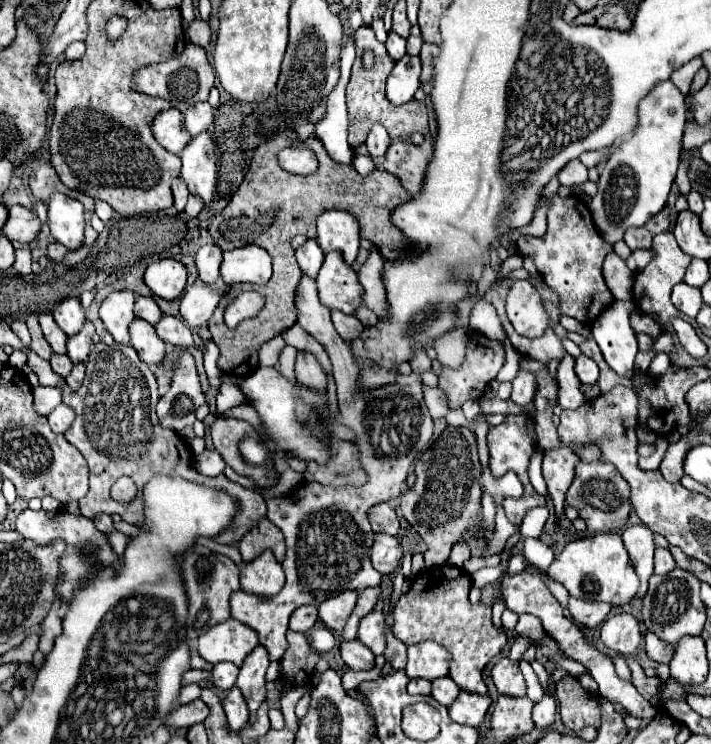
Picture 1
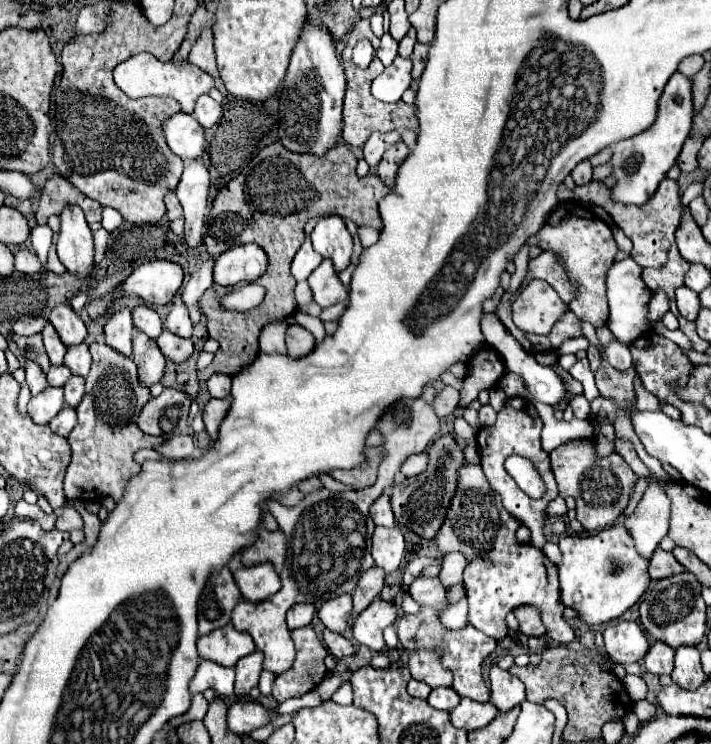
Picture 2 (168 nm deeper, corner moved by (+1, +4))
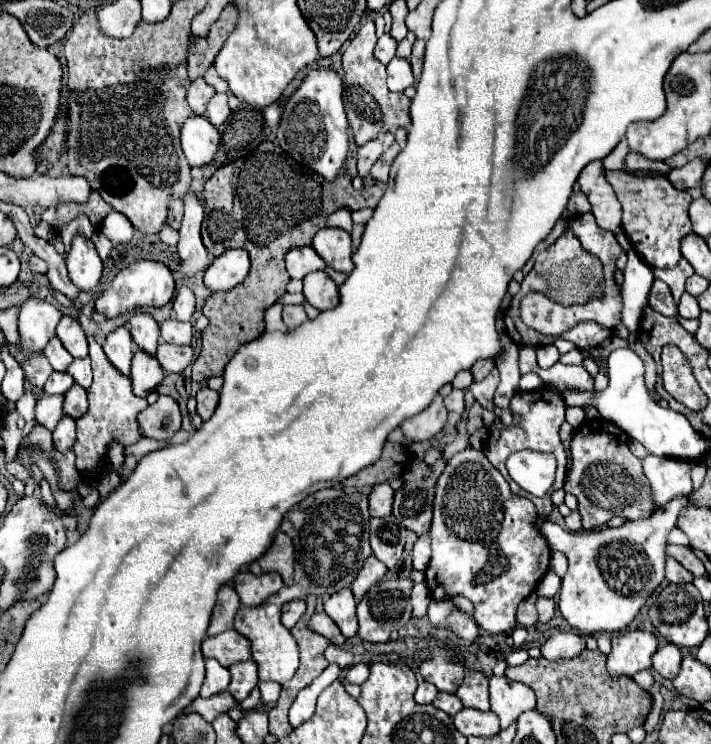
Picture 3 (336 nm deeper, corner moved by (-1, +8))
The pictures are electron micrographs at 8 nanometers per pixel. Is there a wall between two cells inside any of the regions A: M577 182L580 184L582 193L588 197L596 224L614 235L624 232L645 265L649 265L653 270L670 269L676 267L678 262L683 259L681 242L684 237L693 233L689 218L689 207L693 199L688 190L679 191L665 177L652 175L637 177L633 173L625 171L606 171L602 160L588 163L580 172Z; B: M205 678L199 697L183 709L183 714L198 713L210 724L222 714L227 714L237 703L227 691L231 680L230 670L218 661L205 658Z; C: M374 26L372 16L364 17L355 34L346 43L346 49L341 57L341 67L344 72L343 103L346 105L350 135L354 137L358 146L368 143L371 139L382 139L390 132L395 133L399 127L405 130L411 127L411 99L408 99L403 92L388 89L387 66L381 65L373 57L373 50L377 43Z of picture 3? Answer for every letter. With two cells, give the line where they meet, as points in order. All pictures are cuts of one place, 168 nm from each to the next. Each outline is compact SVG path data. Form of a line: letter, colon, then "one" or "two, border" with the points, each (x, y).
A: two, border (606, 171), (606, 179), (614, 190), (616, 199), (622, 209), (620, 221), (623, 231)
B: two, border (226, 690), (220, 690), (206, 697), (199, 696)
C: one

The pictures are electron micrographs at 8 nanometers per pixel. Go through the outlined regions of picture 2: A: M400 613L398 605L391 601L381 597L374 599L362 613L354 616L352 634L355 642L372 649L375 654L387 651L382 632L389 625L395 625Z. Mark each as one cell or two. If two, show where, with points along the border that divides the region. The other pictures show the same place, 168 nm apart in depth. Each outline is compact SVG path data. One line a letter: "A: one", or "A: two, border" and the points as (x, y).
A: one

